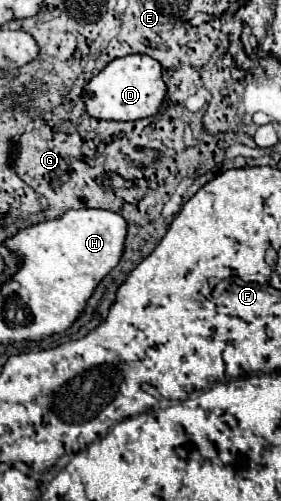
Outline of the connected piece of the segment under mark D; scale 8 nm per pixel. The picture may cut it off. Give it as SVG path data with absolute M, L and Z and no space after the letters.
M132 54L116 58L88 82L84 88L84 104L90 116L100 120L140 120L160 110L166 92L160 62L144 54Z

